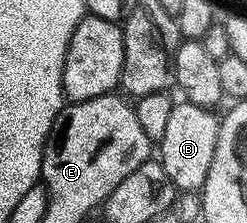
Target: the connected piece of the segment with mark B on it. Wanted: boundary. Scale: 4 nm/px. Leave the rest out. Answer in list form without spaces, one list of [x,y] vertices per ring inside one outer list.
[[[186,100],[175,102],[165,132],[157,140],[157,161],[163,165],[167,179],[176,191],[202,191],[205,176],[209,176],[209,164],[213,164],[213,152],[217,152],[220,115],[214,109],[206,110]]]

